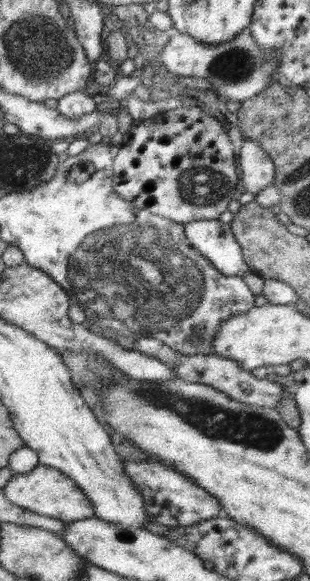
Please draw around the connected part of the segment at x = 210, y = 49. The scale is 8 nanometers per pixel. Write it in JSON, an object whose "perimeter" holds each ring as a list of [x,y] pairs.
{"perimeter":[[[248,27],[242,34],[222,44],[198,42],[191,34],[172,31],[171,39],[161,50],[159,59],[174,74],[184,77],[200,77],[211,82],[211,88],[218,96],[239,103],[248,101],[264,92],[271,85],[273,74],[281,63],[277,50],[266,50],[257,43],[253,31]]]}

